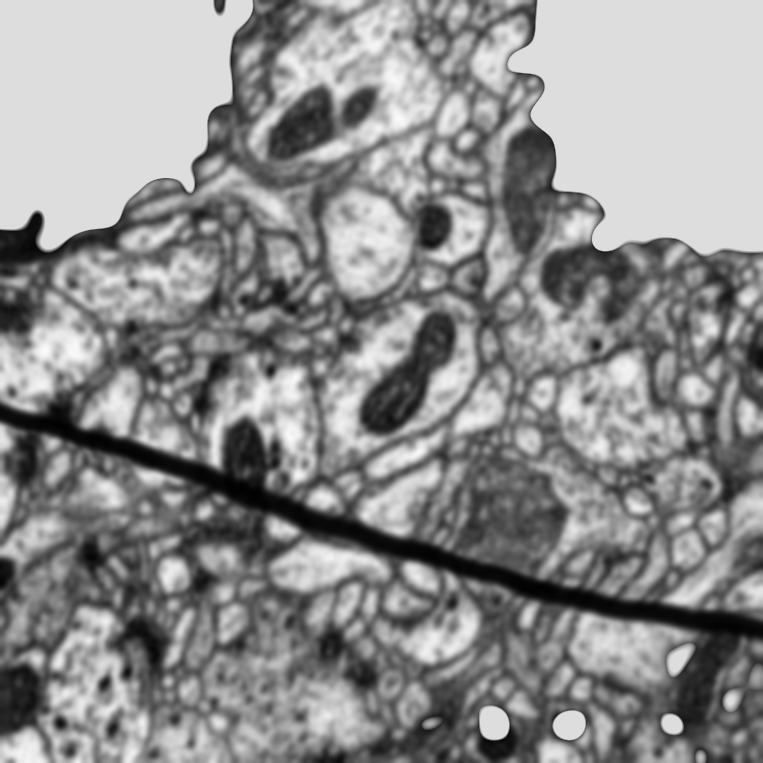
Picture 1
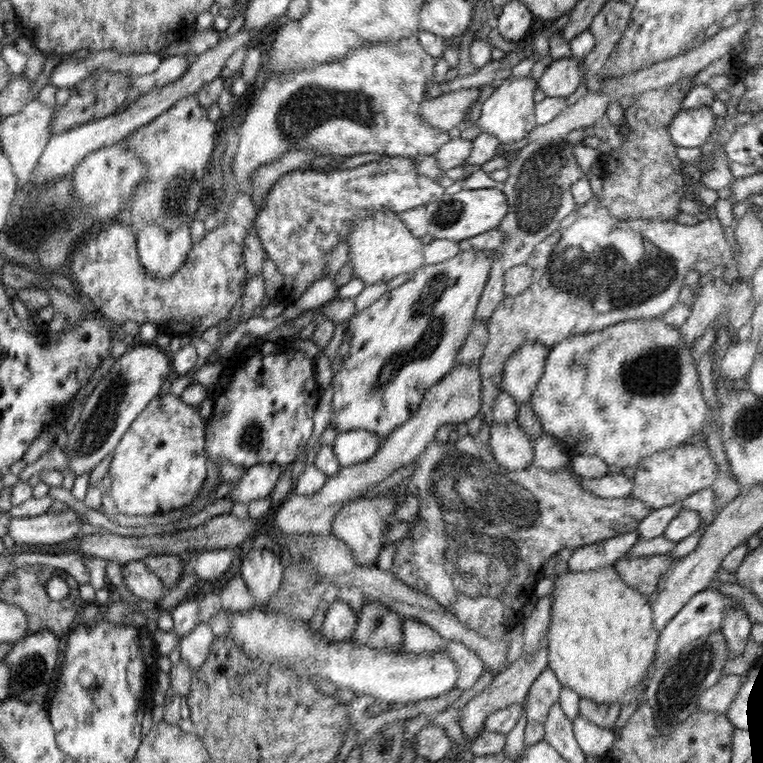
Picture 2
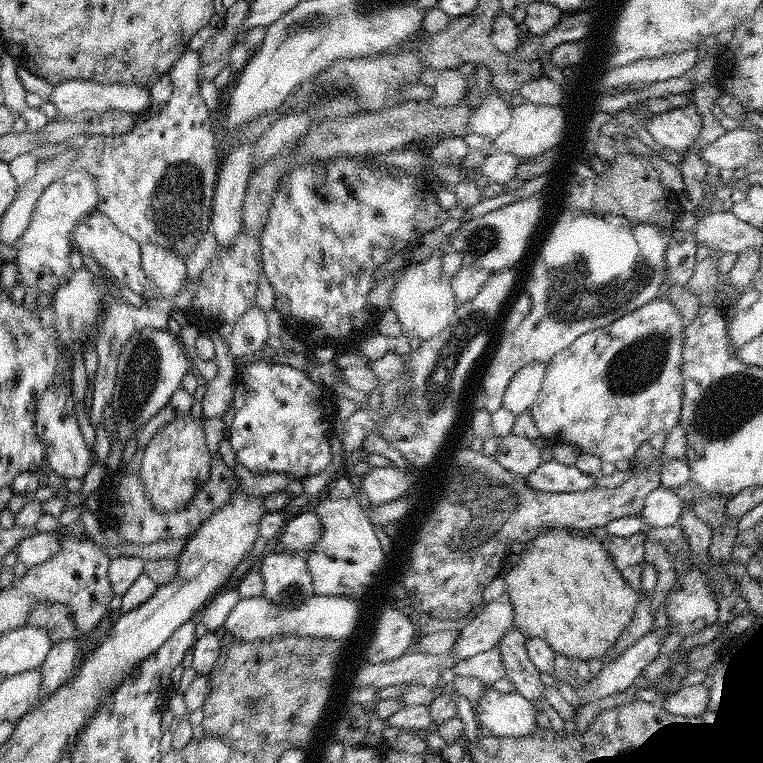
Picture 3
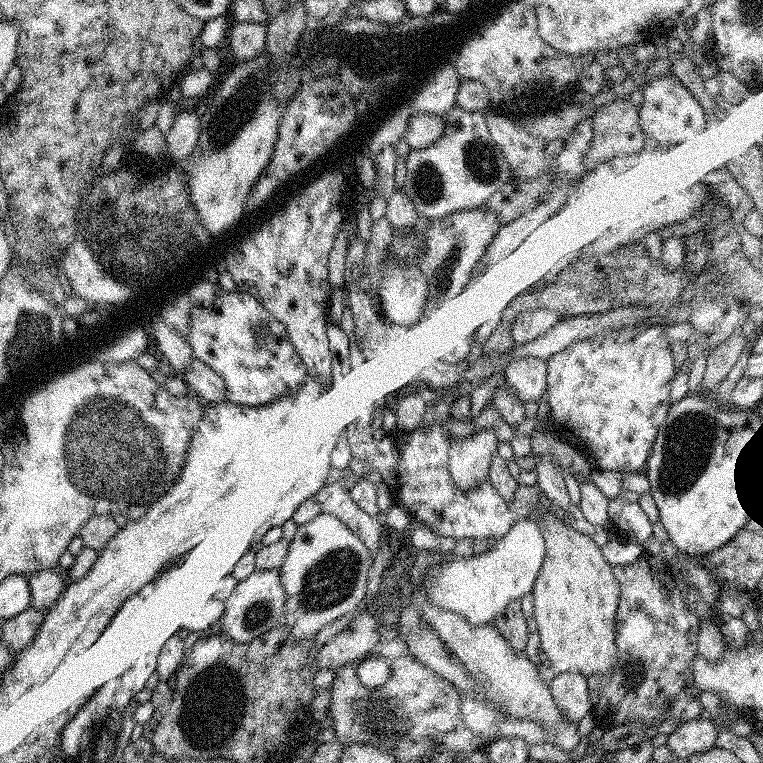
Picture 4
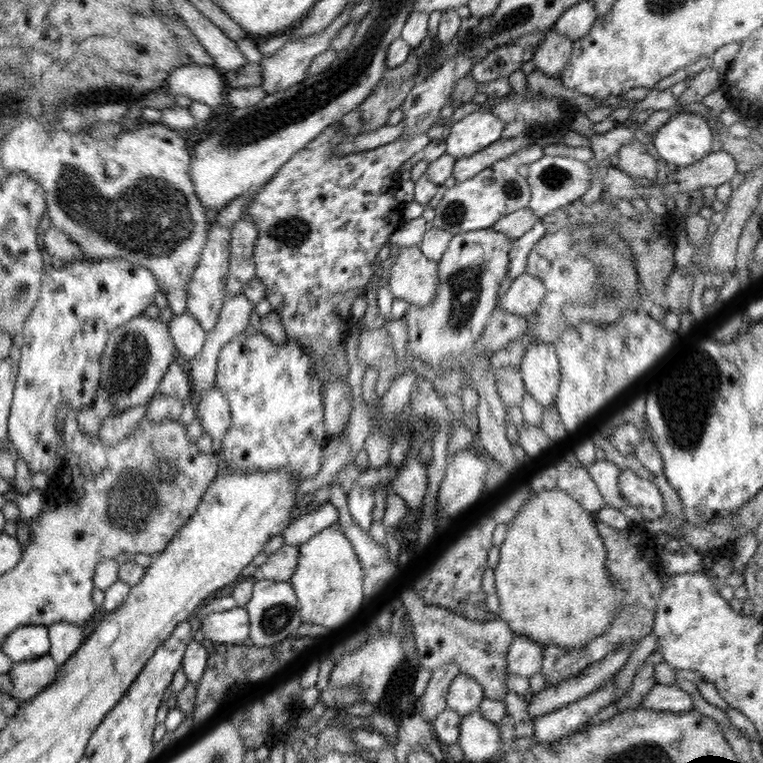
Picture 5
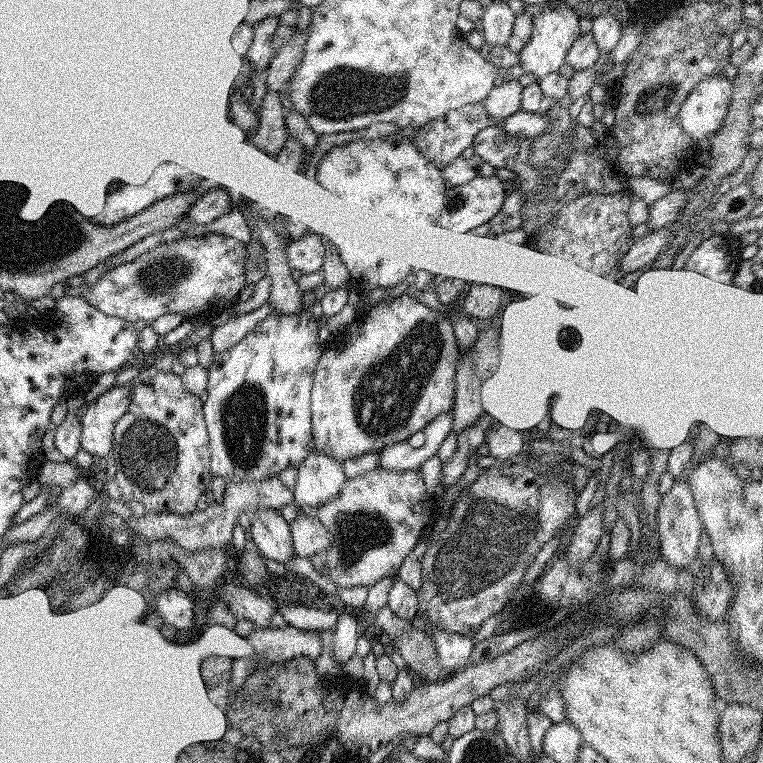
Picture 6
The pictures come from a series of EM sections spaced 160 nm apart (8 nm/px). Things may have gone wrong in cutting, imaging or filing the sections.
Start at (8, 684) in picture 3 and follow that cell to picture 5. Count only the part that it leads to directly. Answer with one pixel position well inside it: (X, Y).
(29, 678)

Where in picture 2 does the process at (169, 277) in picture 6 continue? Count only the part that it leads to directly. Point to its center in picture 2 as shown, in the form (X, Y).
(212, 280)

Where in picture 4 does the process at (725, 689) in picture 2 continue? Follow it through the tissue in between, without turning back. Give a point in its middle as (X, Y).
(692, 738)

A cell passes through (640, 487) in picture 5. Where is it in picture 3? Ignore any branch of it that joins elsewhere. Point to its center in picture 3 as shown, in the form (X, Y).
(662, 509)

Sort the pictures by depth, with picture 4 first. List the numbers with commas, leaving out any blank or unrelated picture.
4, 5, 3, 2, 1, 6

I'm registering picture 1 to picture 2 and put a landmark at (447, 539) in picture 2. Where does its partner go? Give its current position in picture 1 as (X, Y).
(469, 544)

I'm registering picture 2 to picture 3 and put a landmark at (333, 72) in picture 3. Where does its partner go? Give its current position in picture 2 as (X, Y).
(323, 92)

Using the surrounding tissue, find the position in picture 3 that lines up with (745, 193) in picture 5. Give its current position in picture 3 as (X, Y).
(750, 184)

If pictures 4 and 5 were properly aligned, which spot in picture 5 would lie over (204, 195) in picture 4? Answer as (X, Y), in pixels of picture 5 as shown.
(188, 197)

